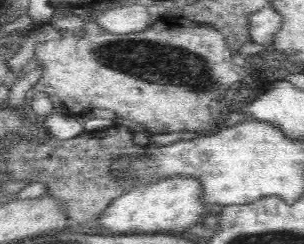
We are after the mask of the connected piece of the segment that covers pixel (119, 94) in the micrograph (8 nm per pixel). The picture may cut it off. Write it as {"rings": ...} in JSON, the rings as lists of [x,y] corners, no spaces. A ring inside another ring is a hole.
{"rings":[[[88,20],[84,25],[84,32],[77,36],[69,30],[62,30],[61,39],[53,39],[39,42],[35,45],[34,64],[41,65],[43,72],[41,77],[32,85],[34,93],[46,93],[53,102],[54,112],[63,115],[78,115],[86,110],[95,109],[110,109],[114,111],[119,118],[131,119],[140,123],[154,133],[175,133],[175,131],[203,131],[209,127],[215,127],[215,119],[219,117],[221,110],[219,107],[219,99],[224,98],[229,87],[243,83],[244,79],[251,78],[250,66],[240,57],[231,52],[228,43],[224,40],[222,32],[213,28],[211,24],[192,23],[190,21],[182,20],[182,25],[175,25],[173,27],[164,29],[162,31],[155,31],[155,29],[147,28],[143,31],[115,34],[105,31],[100,25],[97,25],[94,20]]]}

